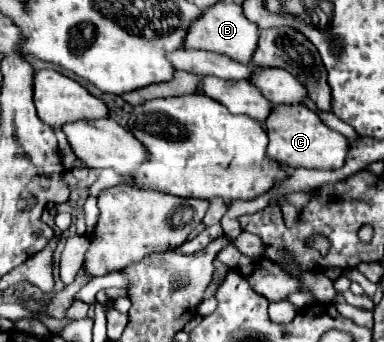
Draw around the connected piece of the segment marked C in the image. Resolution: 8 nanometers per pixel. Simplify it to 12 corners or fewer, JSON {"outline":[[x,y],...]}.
{"outline":[[304,104],[274,106],[268,156],[338,170],[350,142]]}

